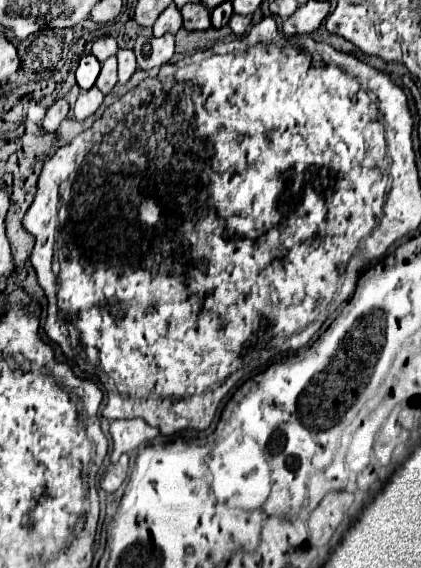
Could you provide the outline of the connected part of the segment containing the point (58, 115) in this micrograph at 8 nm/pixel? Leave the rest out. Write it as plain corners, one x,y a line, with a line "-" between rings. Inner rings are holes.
56,100
48,110
46,116
42,120
42,128
44,132
56,132
56,128
60,126
60,122
68,116
68,102
66,100

